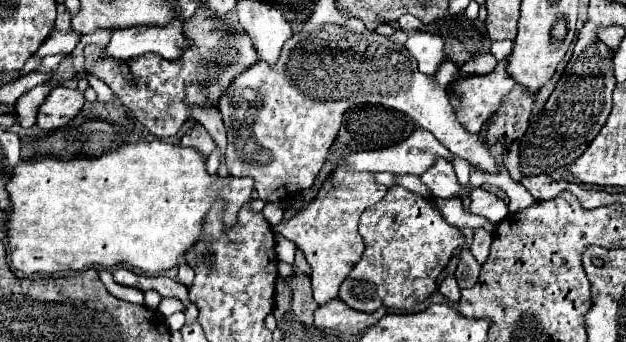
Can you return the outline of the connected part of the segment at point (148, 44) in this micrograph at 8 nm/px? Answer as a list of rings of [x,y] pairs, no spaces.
[[[182,22],[164,24],[164,28],[122,28],[112,34],[104,54],[126,60],[146,52],[156,52],[166,60],[176,60],[186,50],[188,42],[182,34]]]

